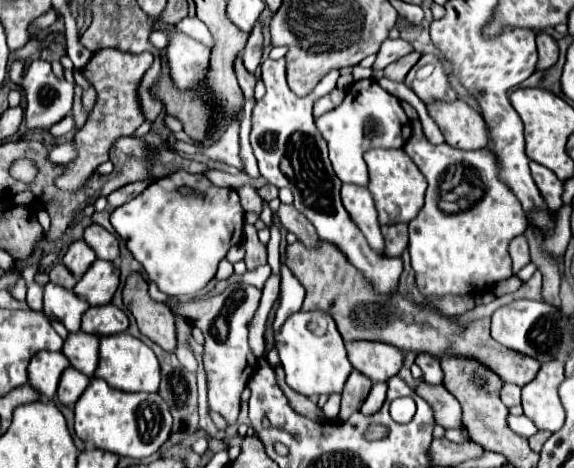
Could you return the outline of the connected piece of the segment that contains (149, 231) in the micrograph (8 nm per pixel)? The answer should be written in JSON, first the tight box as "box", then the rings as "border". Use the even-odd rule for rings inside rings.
{"box":[110,171,244,299],"border":[[[176,171],[176,173],[172,173],[172,175],[168,175],[160,181],[150,183],[136,199],[118,207],[112,213],[110,223],[116,229],[116,233],[122,239],[126,239],[128,249],[142,263],[148,277],[158,285],[158,289],[162,293],[170,295],[170,297],[182,299],[182,295],[196,297],[196,293],[202,291],[208,285],[208,281],[216,275],[216,267],[222,261],[222,257],[226,257],[228,249],[242,241],[244,211],[240,207],[236,191],[212,185],[202,173],[192,175],[192,173],[186,173],[186,171]],[[180,185],[198,189],[198,191],[204,193],[204,197],[196,197],[196,195],[184,197],[184,195],[178,193]]]}

